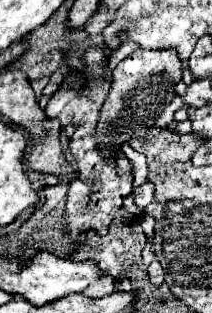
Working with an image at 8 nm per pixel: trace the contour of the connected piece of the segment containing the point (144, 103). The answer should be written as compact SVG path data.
M139 49L113 69L113 89L103 103L93 137L83 141L81 137L73 135L69 141L69 149L79 171L77 179L69 183L67 195L67 223L73 239L87 229L107 235L113 215L123 207L123 199L131 193L133 185L133 175L119 175L113 161L117 161L123 143L139 137L141 131L155 127L157 117L177 95L175 83L183 79L181 65L183 63L179 61L175 49Z

